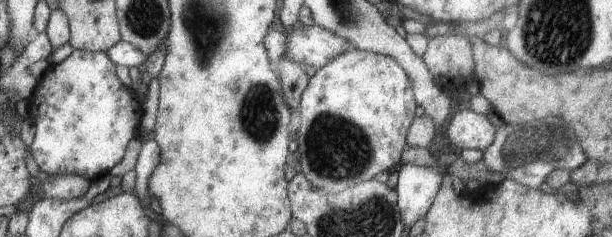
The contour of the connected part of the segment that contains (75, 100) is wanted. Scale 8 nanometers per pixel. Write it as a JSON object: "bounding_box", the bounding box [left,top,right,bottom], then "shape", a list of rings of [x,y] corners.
{"bounding_box":[28,49,141,181],"shape":[[[74,49],[62,63],[53,64],[38,81],[28,99],[30,121],[35,127],[34,143],[29,147],[40,170],[50,173],[76,173],[93,181],[109,174],[122,161],[128,143],[140,135],[141,105],[136,93],[116,77],[116,65],[105,52]]]}

